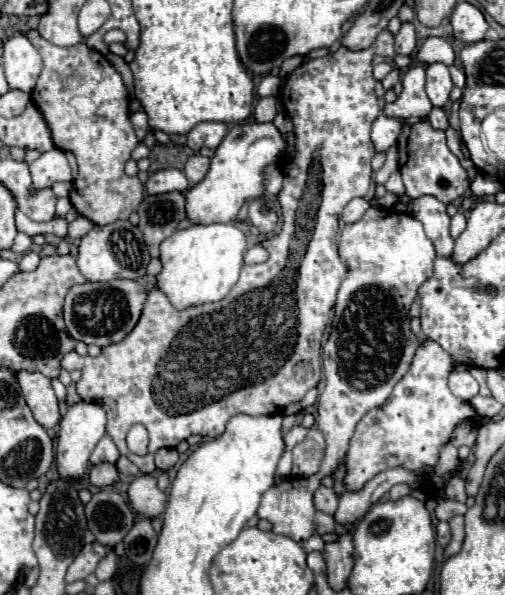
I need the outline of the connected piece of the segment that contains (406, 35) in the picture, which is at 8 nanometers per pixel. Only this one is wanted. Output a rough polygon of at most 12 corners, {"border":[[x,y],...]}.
{"border":[[402,24],[394,38],[396,54],[410,56],[416,48],[412,24]]}

